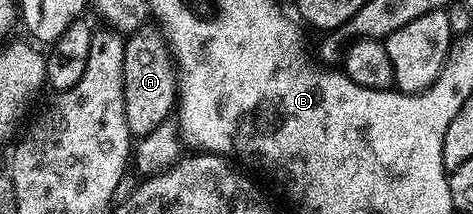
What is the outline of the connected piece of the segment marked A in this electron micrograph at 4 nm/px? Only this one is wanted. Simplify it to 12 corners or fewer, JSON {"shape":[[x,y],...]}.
{"shape":[[152,23],[127,34],[124,106],[133,138],[178,105],[178,68]]}

